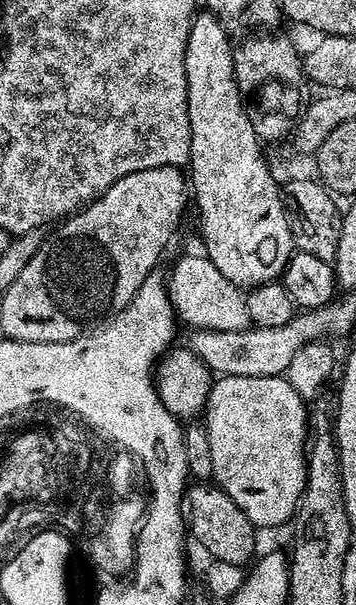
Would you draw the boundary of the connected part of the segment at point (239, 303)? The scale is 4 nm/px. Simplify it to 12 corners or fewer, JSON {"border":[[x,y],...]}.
{"border":[[204,254],[167,275],[189,329],[243,331],[245,295]]}

